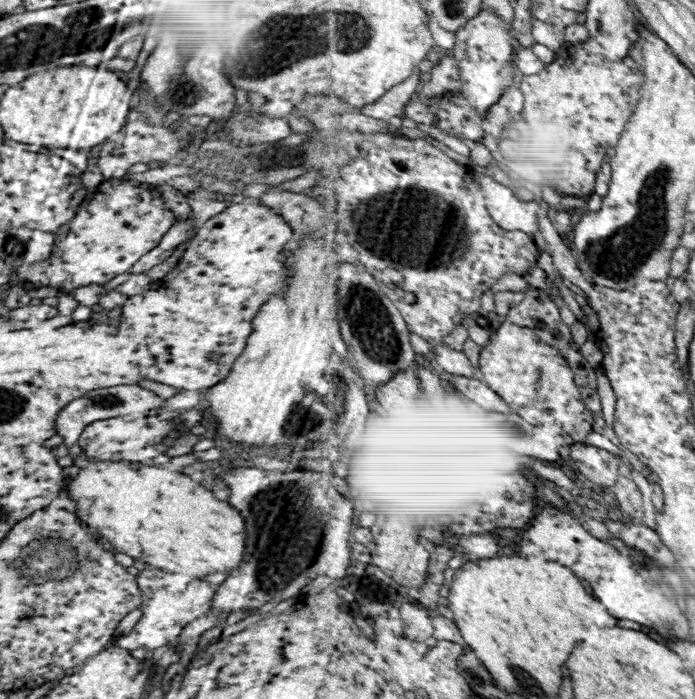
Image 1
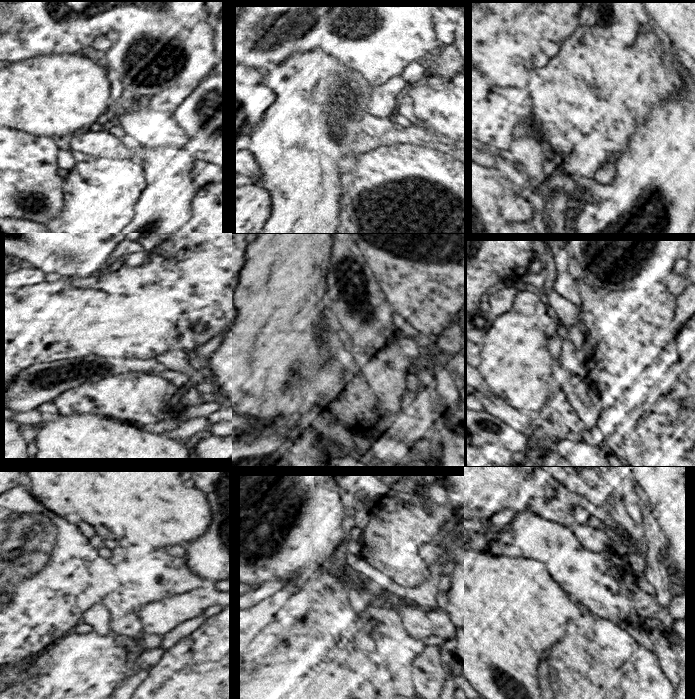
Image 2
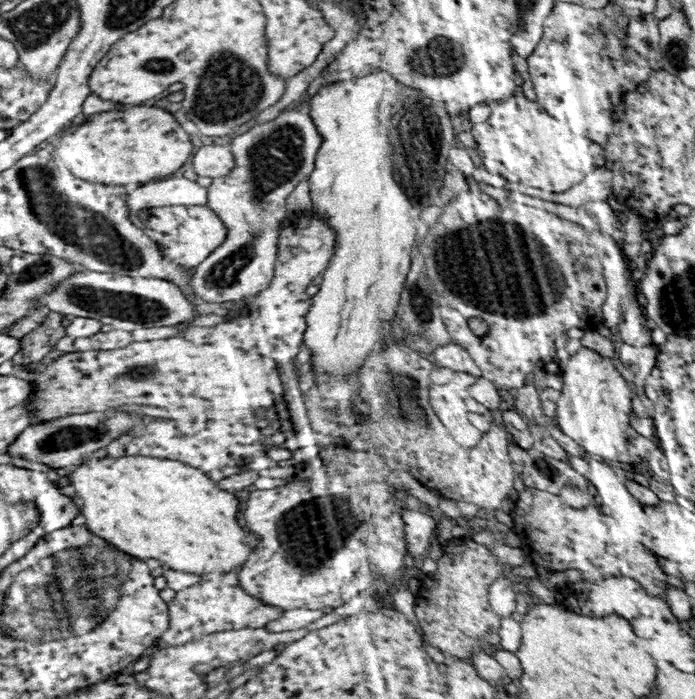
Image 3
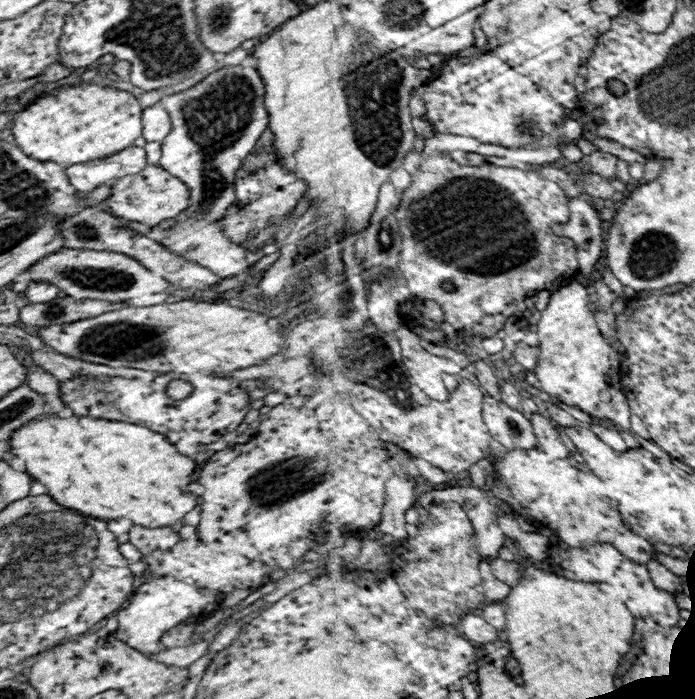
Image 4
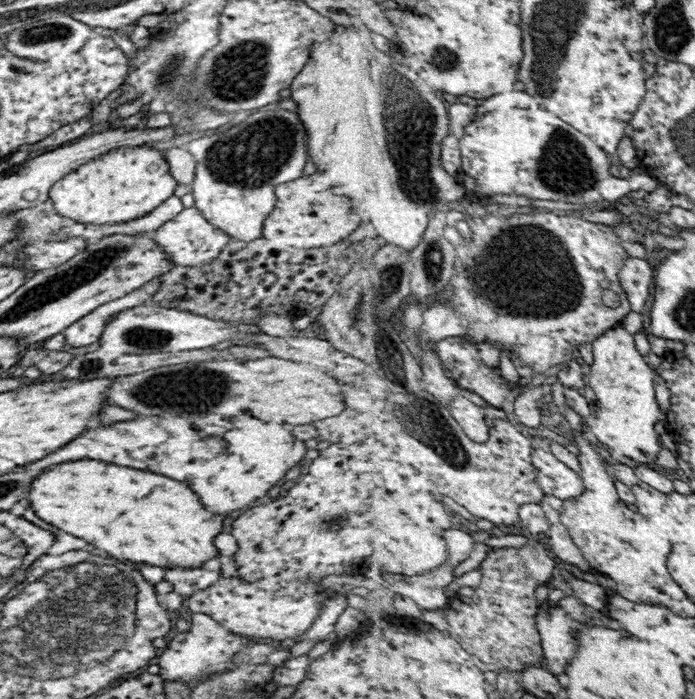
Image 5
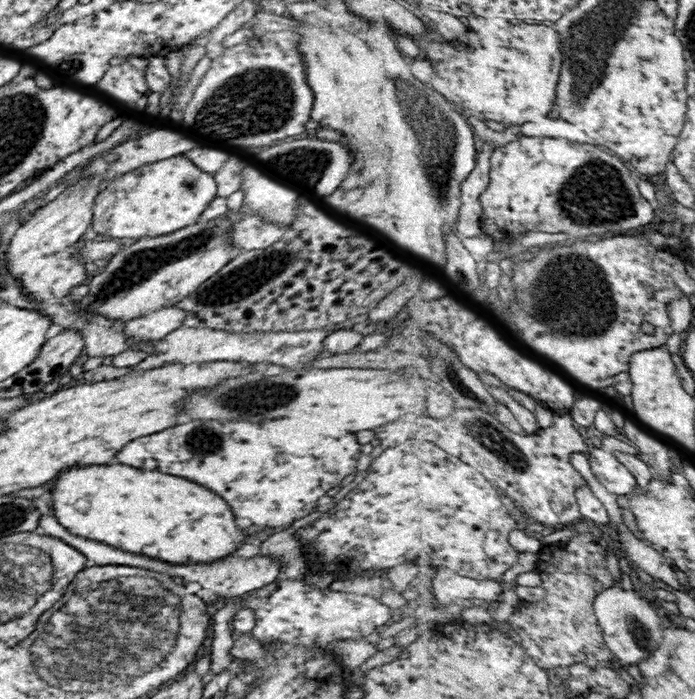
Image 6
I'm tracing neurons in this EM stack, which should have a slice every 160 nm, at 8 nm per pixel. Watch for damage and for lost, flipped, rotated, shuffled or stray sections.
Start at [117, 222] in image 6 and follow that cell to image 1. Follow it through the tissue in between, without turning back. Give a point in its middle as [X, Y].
[65, 107]

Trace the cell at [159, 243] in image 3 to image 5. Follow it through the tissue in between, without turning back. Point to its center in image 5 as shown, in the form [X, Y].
[190, 240]

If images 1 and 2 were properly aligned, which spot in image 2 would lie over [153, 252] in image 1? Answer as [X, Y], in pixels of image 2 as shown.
[125, 232]

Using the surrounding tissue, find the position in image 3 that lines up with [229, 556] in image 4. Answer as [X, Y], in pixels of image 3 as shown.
[261, 592]

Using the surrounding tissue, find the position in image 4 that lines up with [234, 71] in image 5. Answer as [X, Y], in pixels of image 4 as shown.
[205, 18]

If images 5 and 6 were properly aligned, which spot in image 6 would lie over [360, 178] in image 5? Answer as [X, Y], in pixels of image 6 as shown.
[381, 215]

